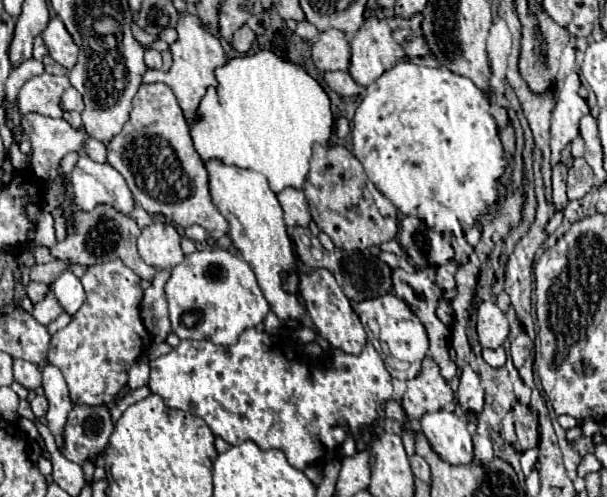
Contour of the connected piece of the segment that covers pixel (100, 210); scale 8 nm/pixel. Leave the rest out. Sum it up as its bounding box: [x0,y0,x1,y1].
[30,204,156,284]

